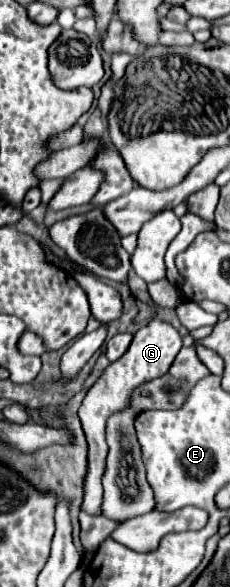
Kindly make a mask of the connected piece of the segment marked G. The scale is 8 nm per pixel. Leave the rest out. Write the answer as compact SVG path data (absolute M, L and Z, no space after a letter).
M151 320L143 328L139 328L133 336L133 342L129 350L125 352L117 361L109 364L101 378L89 388L81 408L79 408L79 418L83 422L83 430L87 434L89 442L89 472L85 478L85 500L83 500L83 512L89 512L91 516L101 514L101 504L103 504L103 488L101 488L101 474L105 468L105 458L107 458L107 444L105 444L105 422L107 416L125 408L129 402L129 394L135 386L148 382L154 378L162 376L171 368L177 352L181 350L181 336L179 332L161 320Z

